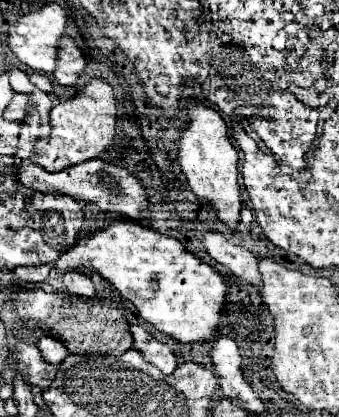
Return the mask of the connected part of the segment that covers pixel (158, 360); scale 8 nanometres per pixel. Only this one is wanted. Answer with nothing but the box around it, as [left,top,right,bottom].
[130,326,176,374]

